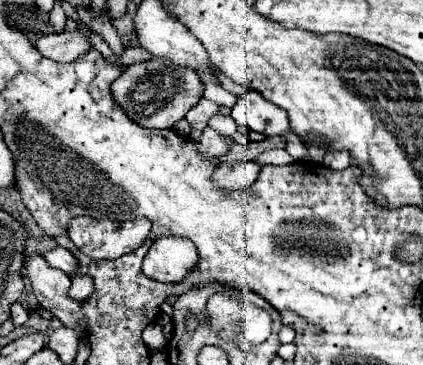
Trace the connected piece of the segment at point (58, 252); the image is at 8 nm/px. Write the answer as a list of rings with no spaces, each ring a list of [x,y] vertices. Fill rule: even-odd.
[[[57,246],[57,248],[51,250],[51,252],[47,252],[47,254],[45,254],[45,260],[47,260],[47,264],[63,270],[63,272],[69,274],[69,276],[73,276],[73,274],[79,270],[79,268],[77,268],[77,266],[79,266],[79,264],[77,264],[77,258],[75,258],[67,248],[61,248],[61,246]]]

